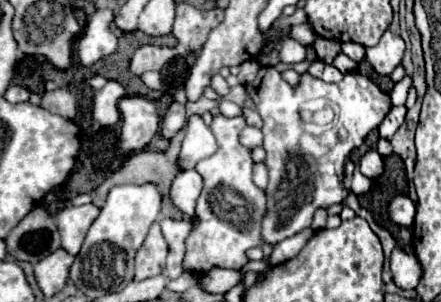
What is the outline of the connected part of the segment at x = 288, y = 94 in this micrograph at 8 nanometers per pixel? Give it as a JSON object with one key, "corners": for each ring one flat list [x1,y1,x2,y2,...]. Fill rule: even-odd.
{"corners":[[260,69,254,83,246,91,256,103,264,121,264,149,268,153,268,211,262,219,262,241,276,245,286,237,310,227,312,215,318,207,342,203,348,189,344,185,344,161,350,151,360,147,372,129,378,129,390,111,390,95,380,91,370,77,360,73,346,73,340,83,324,83,308,73,300,75,298,85,288,85,280,73],[309,97,326,97,310,102]]}

